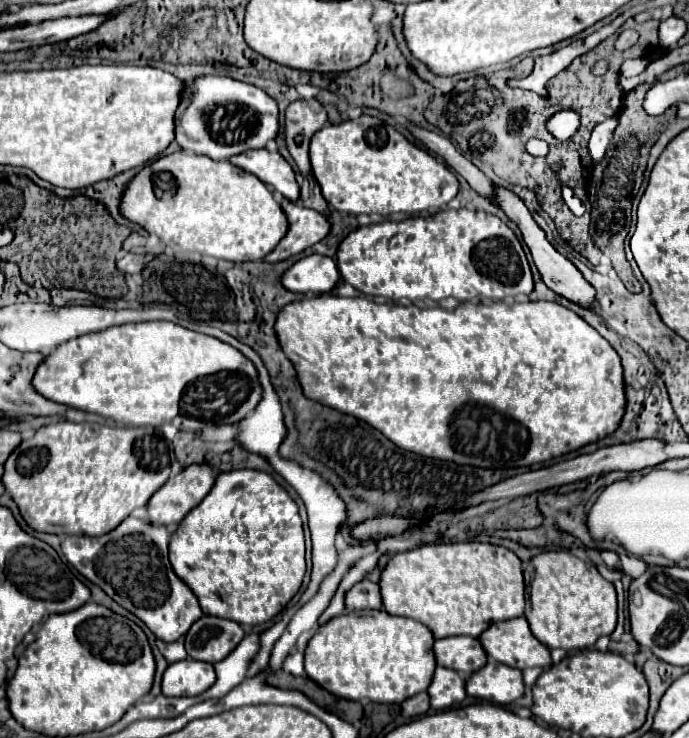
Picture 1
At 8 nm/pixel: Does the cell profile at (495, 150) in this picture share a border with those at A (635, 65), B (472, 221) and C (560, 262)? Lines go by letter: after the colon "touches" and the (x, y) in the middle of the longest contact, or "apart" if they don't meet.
A: touches (631, 58)
B: apart
C: touches (507, 189)

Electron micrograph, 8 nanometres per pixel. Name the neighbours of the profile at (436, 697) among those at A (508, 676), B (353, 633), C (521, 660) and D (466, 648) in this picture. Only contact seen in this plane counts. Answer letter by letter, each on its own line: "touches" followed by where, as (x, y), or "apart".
A: touches (465, 688)
B: touches (432, 677)
C: apart
D: touches (448, 667)

